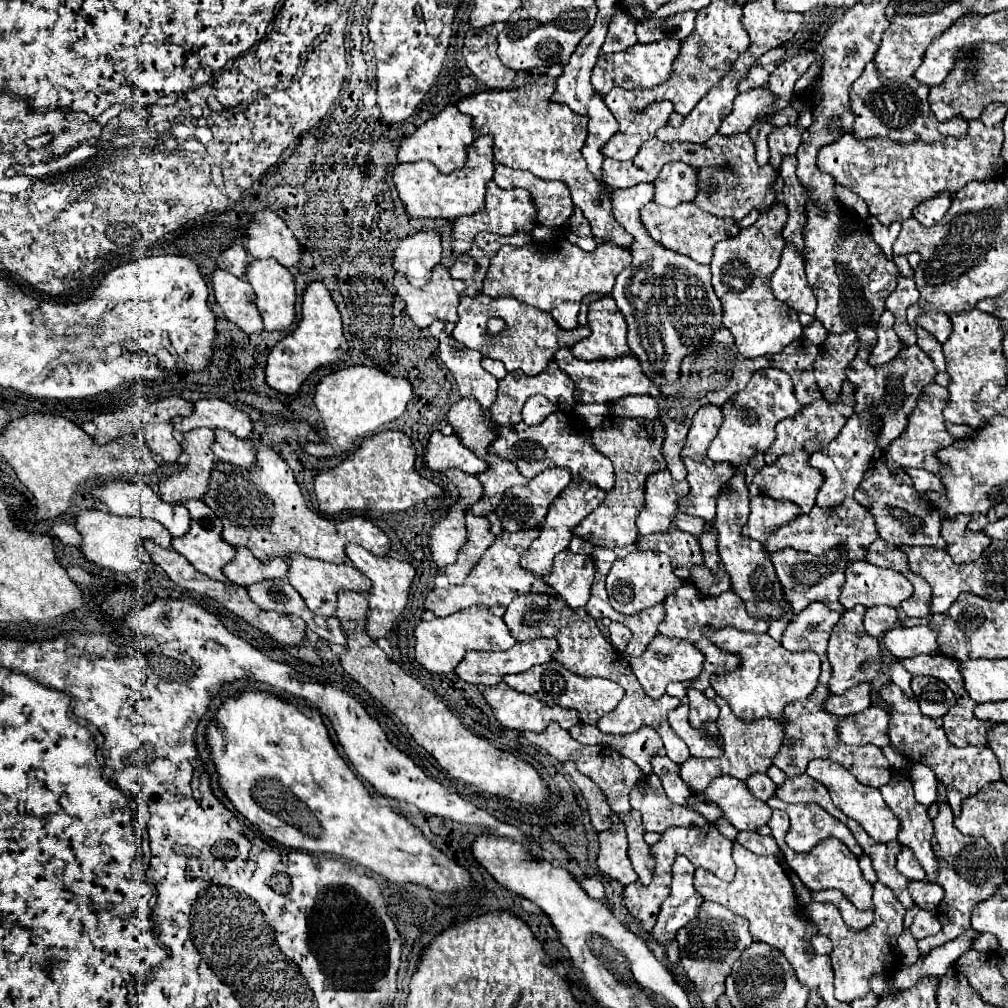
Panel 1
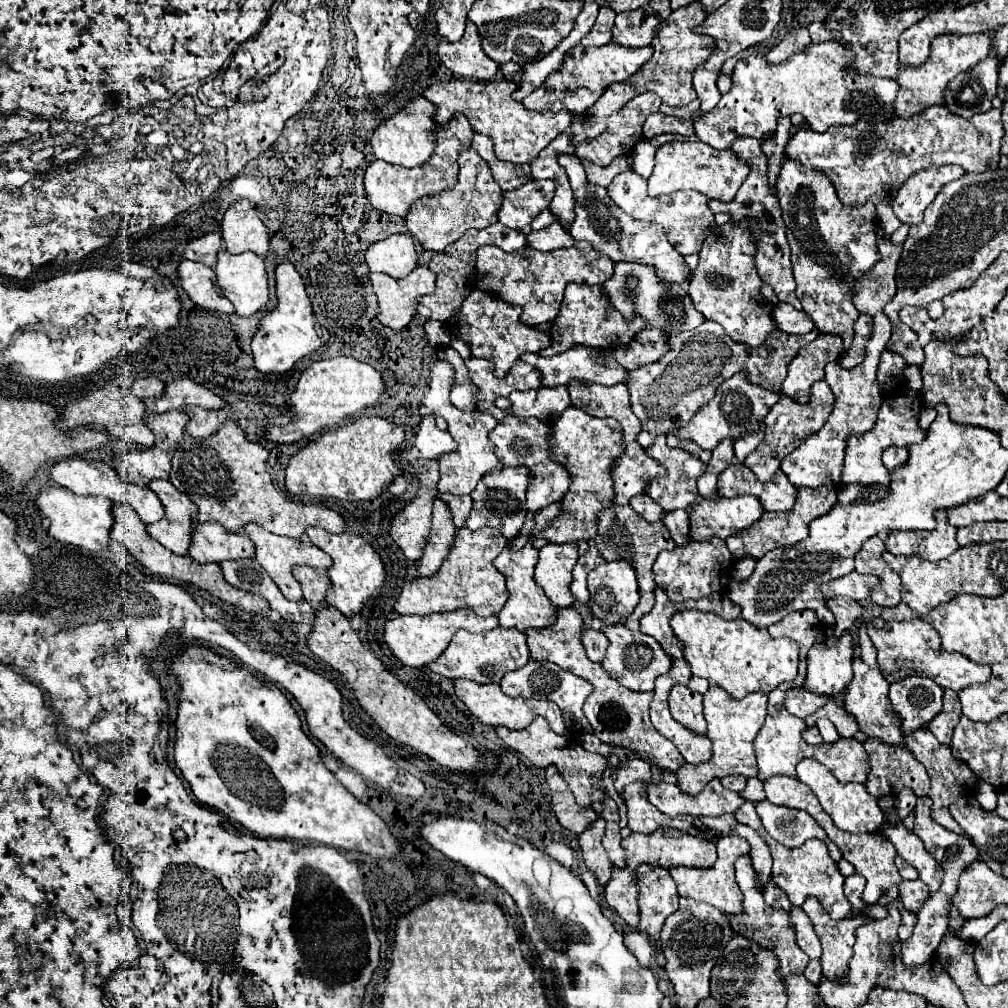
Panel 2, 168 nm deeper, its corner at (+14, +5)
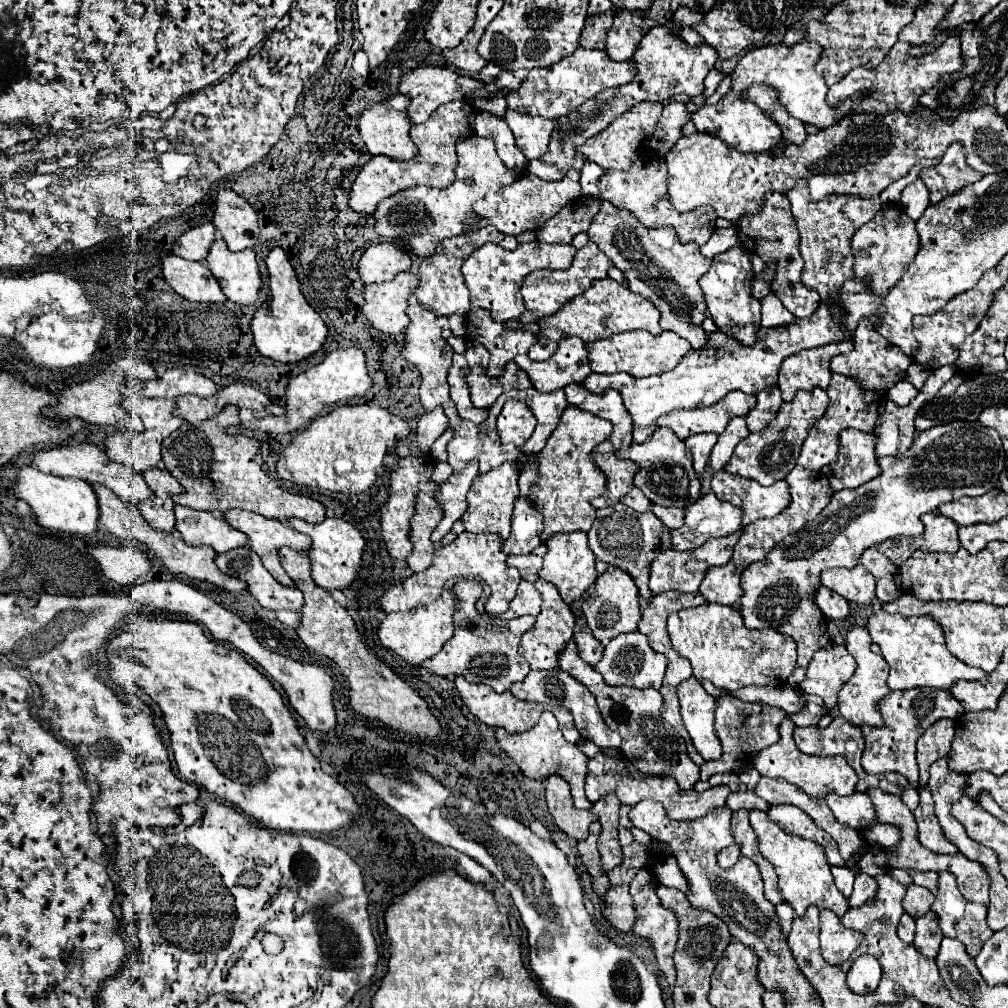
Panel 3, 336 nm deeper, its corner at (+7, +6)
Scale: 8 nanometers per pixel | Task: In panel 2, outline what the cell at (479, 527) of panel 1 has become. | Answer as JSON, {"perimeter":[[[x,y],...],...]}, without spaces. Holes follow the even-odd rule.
{"perimeter":[[[434,499],[432,529],[428,535],[428,545],[424,547],[422,557],[416,561],[416,571],[420,575],[432,575],[438,571],[440,563],[446,559],[446,553],[450,551],[454,533],[456,533],[456,527],[452,525],[452,513],[448,505],[440,499]]]}

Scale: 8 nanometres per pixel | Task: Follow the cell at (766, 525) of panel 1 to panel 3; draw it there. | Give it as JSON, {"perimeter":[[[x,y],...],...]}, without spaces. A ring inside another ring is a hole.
{"perimeter":[[[707,492],[685,508],[685,524],[679,530],[671,530],[671,540],[675,550],[691,550],[701,546],[709,536],[721,538],[737,530],[741,530],[741,508],[717,500],[713,492]]]}

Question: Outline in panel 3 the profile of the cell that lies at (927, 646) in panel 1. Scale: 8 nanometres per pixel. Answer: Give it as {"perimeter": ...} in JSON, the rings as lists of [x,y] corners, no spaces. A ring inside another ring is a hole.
{"perimeter":[[[885,610],[867,618],[867,630],[873,642],[879,644],[881,656],[887,660],[889,672],[889,688],[891,690],[907,690],[907,688],[941,688],[949,690],[959,680],[981,680],[985,672],[979,668],[969,668],[961,664],[945,646],[945,638],[941,626],[931,616],[905,618],[901,614],[887,614]]]}

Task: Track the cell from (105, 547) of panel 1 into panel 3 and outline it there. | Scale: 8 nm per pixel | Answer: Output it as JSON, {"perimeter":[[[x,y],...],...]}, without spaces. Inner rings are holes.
{"perimeter":[[[23,466],[19,470],[15,494],[33,508],[37,522],[43,528],[63,530],[63,532],[69,532],[69,534],[77,534],[81,538],[95,536],[97,530],[99,530],[99,500],[93,492],[93,486],[83,482],[83,480],[59,478],[59,476],[53,476],[53,474],[39,472],[37,468]]]}

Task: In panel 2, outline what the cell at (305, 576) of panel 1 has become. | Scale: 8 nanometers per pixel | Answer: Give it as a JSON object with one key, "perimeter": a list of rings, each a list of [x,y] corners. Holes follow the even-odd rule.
{"perimeter":[[[246,523],[244,525],[244,533],[254,541],[256,545],[256,561],[266,569],[266,573],[274,579],[274,583],[278,585],[278,589],[282,591],[282,595],[290,601],[300,601],[302,599],[302,589],[298,585],[298,581],[294,579],[294,575],[290,573],[290,567],[294,565],[308,565],[314,569],[322,569],[326,571],[330,565],[330,557],[326,557],[326,553],[322,553],[322,549],[318,549],[316,545],[312,545],[310,541],[298,541],[292,537],[280,537],[274,535],[266,529],[262,529],[256,523]]]}

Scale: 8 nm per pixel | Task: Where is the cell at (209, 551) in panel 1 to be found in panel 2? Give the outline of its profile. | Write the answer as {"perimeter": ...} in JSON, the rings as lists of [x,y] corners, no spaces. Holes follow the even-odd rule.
{"perimeter":[[[152,479],[148,487],[158,495],[164,505],[164,519],[146,525],[148,535],[172,553],[186,555],[190,547],[190,529],[194,519],[192,515],[196,513],[194,503],[168,479]]]}

